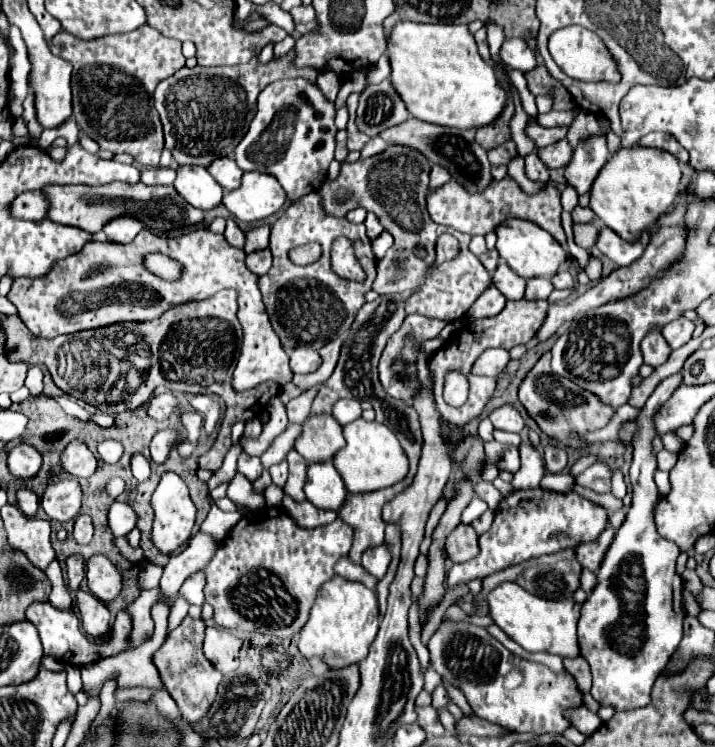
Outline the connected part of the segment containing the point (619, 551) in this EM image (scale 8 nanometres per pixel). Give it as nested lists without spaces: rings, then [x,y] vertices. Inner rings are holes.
[[[681,372],[661,380],[637,418],[641,428],[633,442],[633,464],[629,470],[633,506],[605,554],[597,572],[599,584],[581,606],[577,624],[581,656],[589,662],[593,674],[591,696],[601,706],[613,706],[615,710],[633,710],[649,704],[651,686],[665,670],[669,656],[673,656],[683,636],[683,580],[675,570],[675,560],[681,550],[677,544],[659,536],[653,522],[653,504],[659,494],[653,482],[657,460],[651,454],[651,440],[655,438],[651,416],[669,400],[681,382]]]

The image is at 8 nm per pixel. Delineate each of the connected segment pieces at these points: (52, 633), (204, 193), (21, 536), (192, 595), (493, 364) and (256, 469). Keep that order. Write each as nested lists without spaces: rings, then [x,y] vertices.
[[[33,602],[27,608],[25,614],[27,614],[27,620],[35,624],[45,654],[63,660],[65,664],[75,664],[75,666],[93,664],[93,662],[97,662],[101,658],[115,656],[115,654],[119,654],[119,652],[123,652],[127,648],[127,632],[131,630],[131,618],[125,612],[117,614],[107,642],[93,642],[93,640],[89,640],[83,634],[81,624],[79,624],[77,616],[73,614],[73,610],[59,610],[59,608],[53,608],[53,604],[49,604],[49,602]]]
[[[195,164],[179,166],[173,186],[191,206],[201,210],[215,208],[223,196],[223,188],[213,180],[213,176]]]
[[[5,504],[3,522],[9,536],[9,544],[25,552],[27,558],[33,560],[37,568],[45,568],[55,558],[55,552],[49,540],[49,534],[51,534],[49,520],[29,518],[17,506]]]
[[[201,572],[193,574],[191,578],[185,580],[185,584],[183,584],[183,588],[177,592],[177,596],[173,596],[171,604],[173,604],[175,600],[183,598],[183,600],[187,600],[189,604],[201,606],[201,604],[205,602],[205,600],[203,600],[203,586],[205,586],[205,576],[203,576]]]
[[[487,348],[473,364],[471,374],[496,378],[510,360],[509,352],[502,348]]]
[[[241,452],[239,460],[237,460],[237,470],[241,474],[245,474],[253,482],[253,480],[257,480],[261,476],[263,468],[261,468],[261,460],[257,456],[249,456],[249,454]]]

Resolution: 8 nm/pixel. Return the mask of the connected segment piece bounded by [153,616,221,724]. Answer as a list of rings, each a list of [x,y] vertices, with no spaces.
[[[187,616],[179,624],[179,628],[167,636],[163,646],[153,654],[153,664],[157,666],[167,692],[177,702],[181,716],[191,724],[199,724],[207,716],[217,694],[217,686],[221,682],[221,672],[203,654],[203,632],[203,620]]]

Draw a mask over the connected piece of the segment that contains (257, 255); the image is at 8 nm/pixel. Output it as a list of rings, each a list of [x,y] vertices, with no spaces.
[[[269,248],[255,250],[255,252],[247,254],[247,268],[251,272],[255,272],[257,276],[261,276],[263,272],[269,272],[269,268],[271,268],[271,252],[269,252]]]

